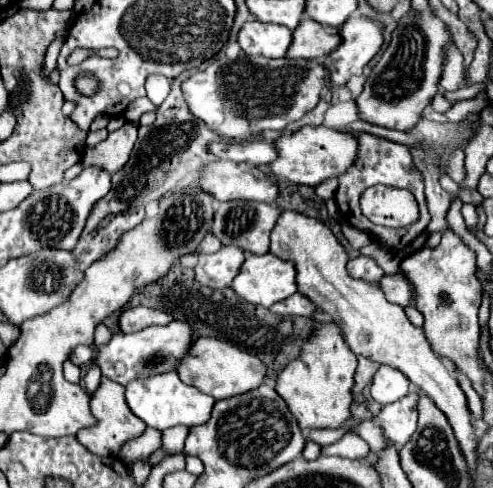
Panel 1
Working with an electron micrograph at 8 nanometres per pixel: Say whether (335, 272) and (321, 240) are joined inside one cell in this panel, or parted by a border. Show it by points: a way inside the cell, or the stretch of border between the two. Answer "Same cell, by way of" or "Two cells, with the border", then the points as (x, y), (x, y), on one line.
Same cell, by way of (332, 271)

